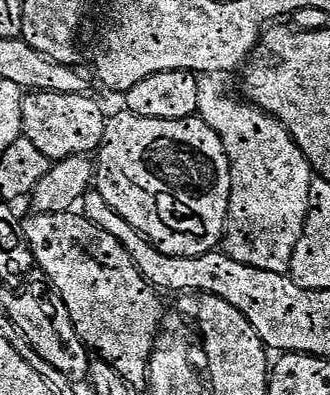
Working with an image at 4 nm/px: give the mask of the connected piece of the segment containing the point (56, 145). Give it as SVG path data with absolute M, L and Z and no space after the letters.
M38 91L22 101L22 131L38 154L59 163L66 158L92 155L91 152L96 153L104 145L109 120L100 104L89 97L87 94Z

